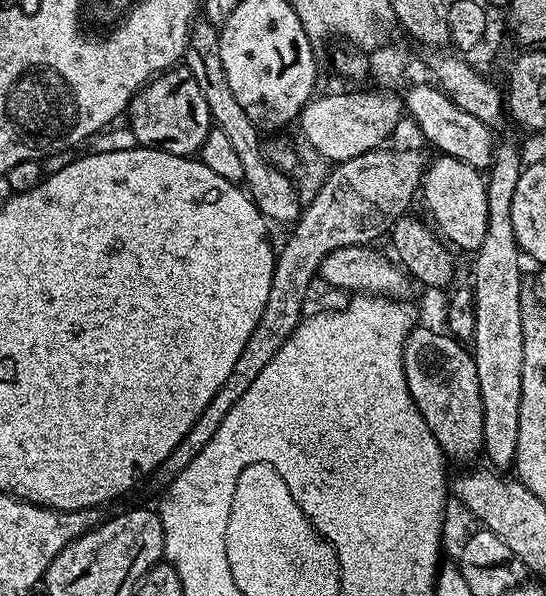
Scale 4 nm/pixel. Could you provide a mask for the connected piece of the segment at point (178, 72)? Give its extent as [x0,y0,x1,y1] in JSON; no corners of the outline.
[126,67,214,157]

